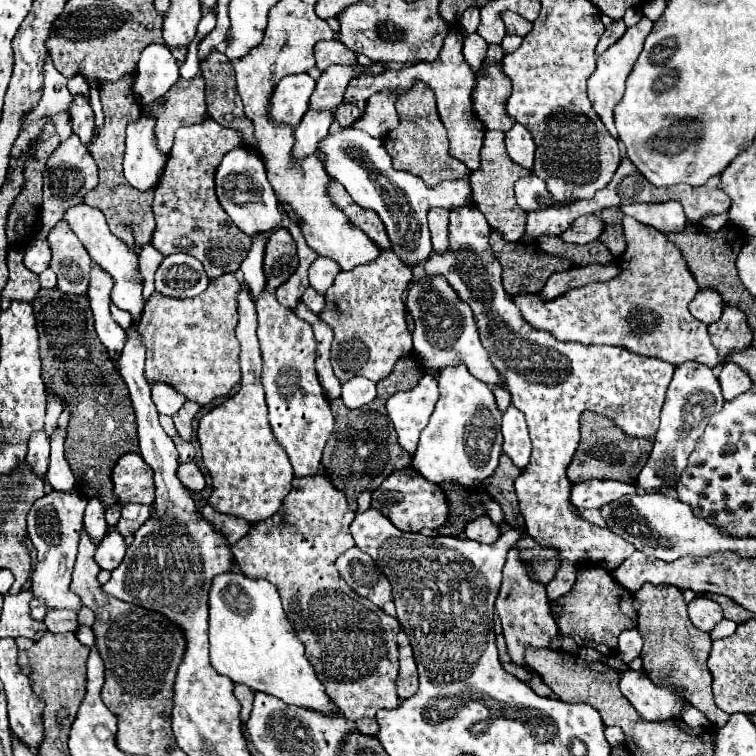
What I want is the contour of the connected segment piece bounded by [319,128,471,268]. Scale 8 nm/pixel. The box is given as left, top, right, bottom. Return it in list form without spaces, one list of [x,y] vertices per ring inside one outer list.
[[[341,128],[335,134],[327,134],[327,138],[319,144],[319,152],[325,154],[323,164],[327,174],[339,180],[361,208],[371,208],[377,212],[377,216],[387,228],[391,250],[409,268],[427,262],[429,256],[433,254],[431,232],[427,226],[427,212],[435,206],[459,208],[471,204],[469,182],[455,180],[455,182],[441,182],[435,188],[427,188],[423,180],[419,180],[417,176],[393,170],[391,156],[385,152],[383,140],[377,140],[365,132],[353,128]]]

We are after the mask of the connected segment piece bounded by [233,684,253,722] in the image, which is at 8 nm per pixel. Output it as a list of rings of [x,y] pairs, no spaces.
[[[235,684],[233,694],[235,694],[235,698],[241,704],[241,720],[247,722],[249,712],[251,712],[251,704],[253,704],[253,692],[247,686],[243,686],[243,684]]]

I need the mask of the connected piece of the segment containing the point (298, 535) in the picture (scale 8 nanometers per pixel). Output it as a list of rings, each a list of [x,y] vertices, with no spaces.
[[[319,468],[319,474],[315,474],[315,478],[295,478],[293,490],[283,500],[279,512],[263,522],[253,524],[247,536],[231,546],[231,552],[243,574],[249,578],[265,578],[277,588],[283,600],[283,610],[297,638],[303,642],[307,660],[315,668],[315,674],[325,686],[329,698],[345,718],[357,724],[359,732],[375,736],[379,732],[375,714],[379,710],[397,708],[403,702],[397,696],[395,684],[399,672],[399,622],[367,598],[355,594],[335,570],[335,558],[355,544],[349,532],[353,518],[355,512],[349,510],[343,494],[339,494],[339,490],[335,490],[335,486],[323,478],[323,468]]]

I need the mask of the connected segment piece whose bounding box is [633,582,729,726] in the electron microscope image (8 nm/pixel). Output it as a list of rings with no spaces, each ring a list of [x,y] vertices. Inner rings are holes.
[[[645,582],[637,592],[633,592],[633,598],[639,602],[639,634],[643,638],[643,672],[655,682],[655,684],[673,684],[681,686],[687,694],[687,700],[691,706],[701,710],[715,726],[723,726],[727,722],[729,714],[717,708],[711,692],[711,672],[707,670],[707,654],[711,650],[711,636],[699,632],[687,616],[687,604],[683,602],[683,596],[675,586],[665,584],[651,584]]]

